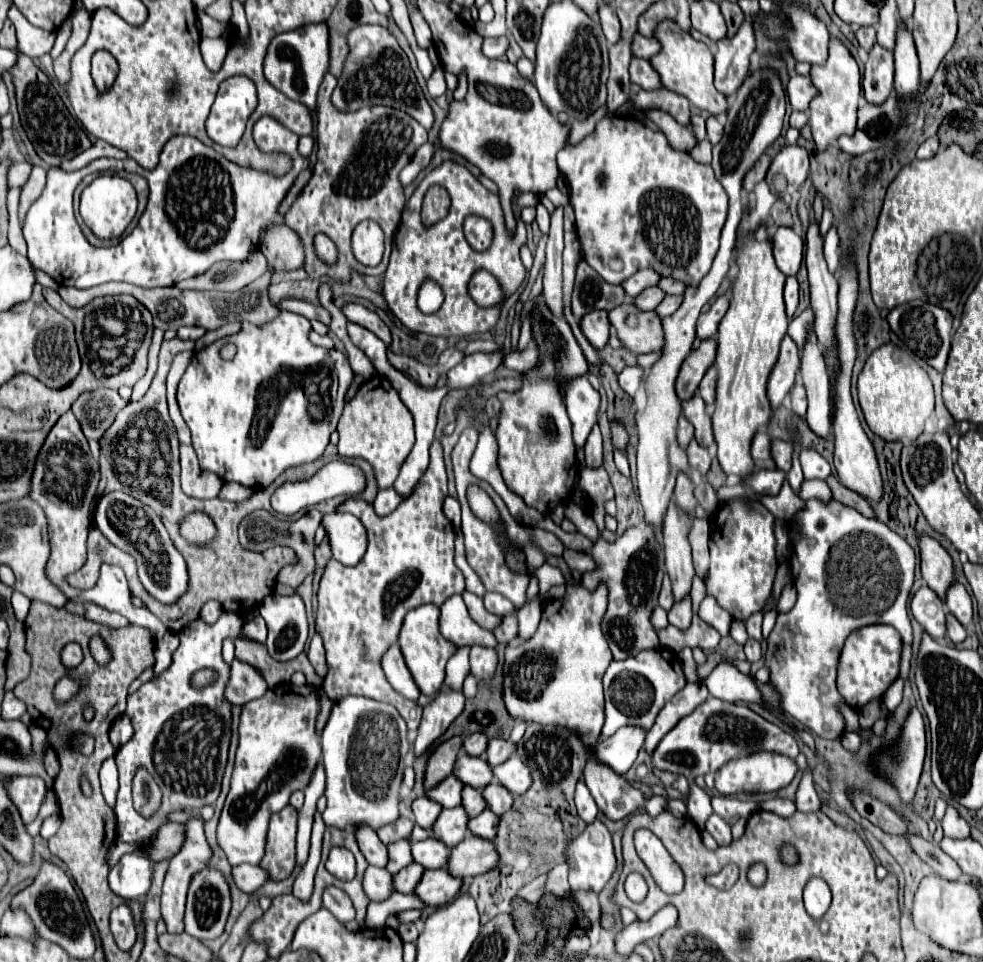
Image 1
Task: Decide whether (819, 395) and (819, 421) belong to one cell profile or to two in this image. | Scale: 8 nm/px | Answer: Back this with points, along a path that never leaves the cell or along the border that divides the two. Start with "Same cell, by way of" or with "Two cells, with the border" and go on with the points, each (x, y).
Same cell, by way of (819, 408)

